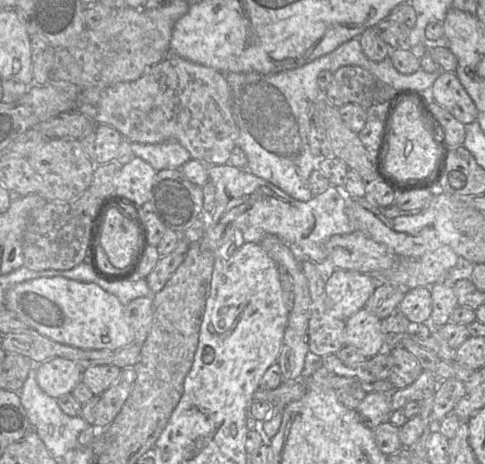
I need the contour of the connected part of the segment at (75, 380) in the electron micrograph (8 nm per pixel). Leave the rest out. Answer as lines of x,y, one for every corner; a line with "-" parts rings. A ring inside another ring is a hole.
54,357
34,365
39,387
54,399
72,393
75,386
82,381
84,368
71,360

